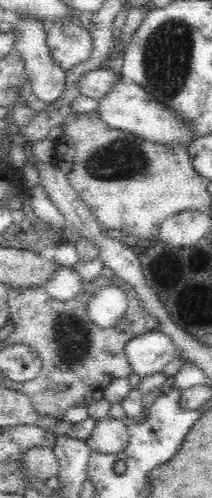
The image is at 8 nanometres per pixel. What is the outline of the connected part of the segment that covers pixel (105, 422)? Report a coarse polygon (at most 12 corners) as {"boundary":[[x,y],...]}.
{"boundary":[[124,418],[98,420],[83,441],[92,451],[118,454],[130,434]]}

